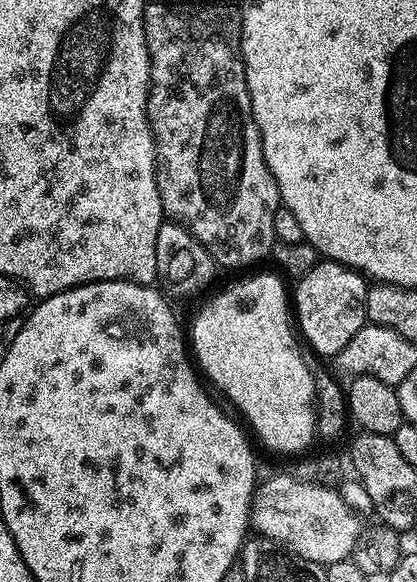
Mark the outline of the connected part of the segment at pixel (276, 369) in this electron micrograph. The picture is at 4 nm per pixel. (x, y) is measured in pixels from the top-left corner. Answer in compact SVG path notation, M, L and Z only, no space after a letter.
M278 274L275 275L251 275L248 279L217 292L192 321L191 331L189 327L189 347L193 352L194 362L201 371L203 366L202 374L207 374L231 398L232 405L247 418L246 426L253 435L255 430L254 438L259 438L271 451L284 451L285 454L294 456L296 453L306 452L310 448L307 446L317 439L315 390L311 370L309 365L305 365L301 343L293 326L288 288L286 291L283 288L284 280Z

